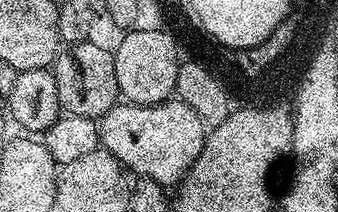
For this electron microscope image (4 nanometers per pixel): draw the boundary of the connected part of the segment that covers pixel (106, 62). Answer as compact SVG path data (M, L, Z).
M85 42L65 47L57 55L51 69L58 86L58 102L69 116L85 116L91 120L102 118L121 99L118 78L114 74L113 49Z

